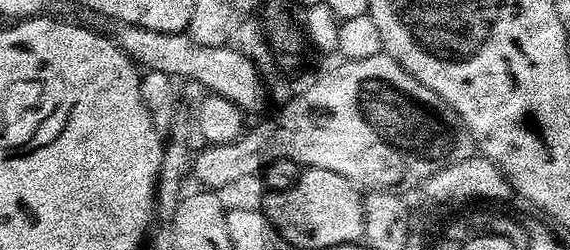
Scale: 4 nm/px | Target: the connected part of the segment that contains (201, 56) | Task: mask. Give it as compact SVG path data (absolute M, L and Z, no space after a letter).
M118 24L113 28L115 30L114 34L112 33L112 41L115 42L115 44L130 57L131 62L141 67L143 71L155 70L156 72L166 73L170 76L170 78L174 80L179 80L179 78L195 78L195 80L203 86L203 91L209 92L211 94L219 94L221 98L226 98L232 104L236 104L238 109L243 112L249 112L249 110L262 110L265 108L266 102L268 103L268 86L267 83L262 83L263 75L260 73L258 67L254 65L254 61L248 56L244 56L238 50L234 49L233 45L227 44L224 46L200 46L191 41L189 33L186 32L180 34L169 34L168 32L152 32L152 28L140 28L139 26L128 26L125 24Z

